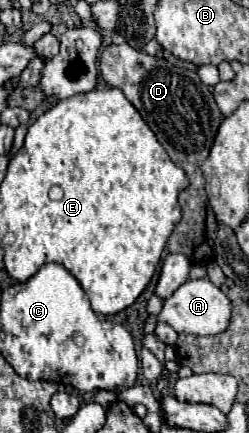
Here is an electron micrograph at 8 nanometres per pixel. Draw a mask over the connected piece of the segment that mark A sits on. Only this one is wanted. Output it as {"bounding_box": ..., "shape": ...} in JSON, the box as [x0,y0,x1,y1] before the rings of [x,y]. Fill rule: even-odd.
{"bounding_box":[159,276,231,336],"shape":[[[205,276],[201,280],[187,280],[181,284],[171,298],[163,302],[163,310],[159,312],[159,322],[169,324],[175,328],[179,334],[201,334],[201,336],[211,336],[219,334],[229,326],[231,318],[231,302],[229,298]]]}

